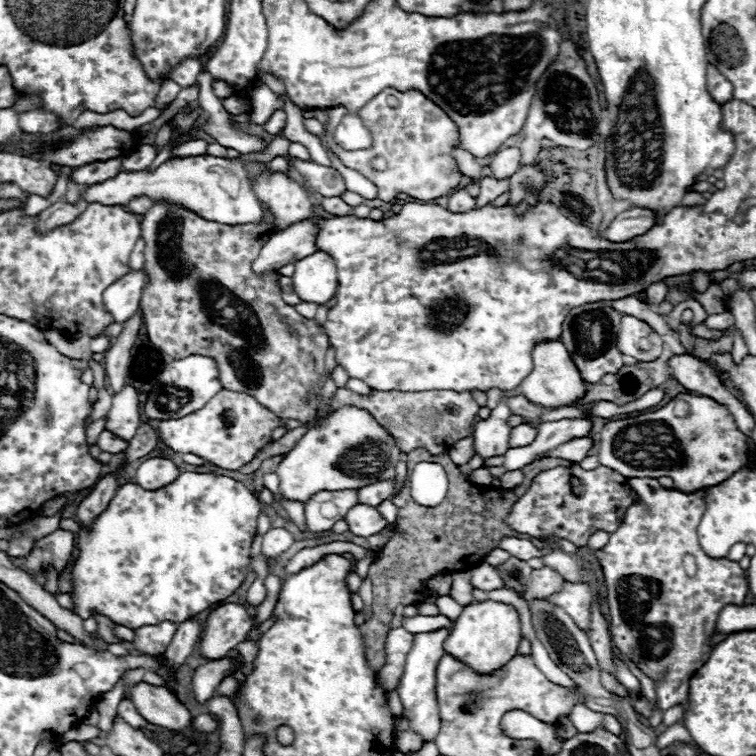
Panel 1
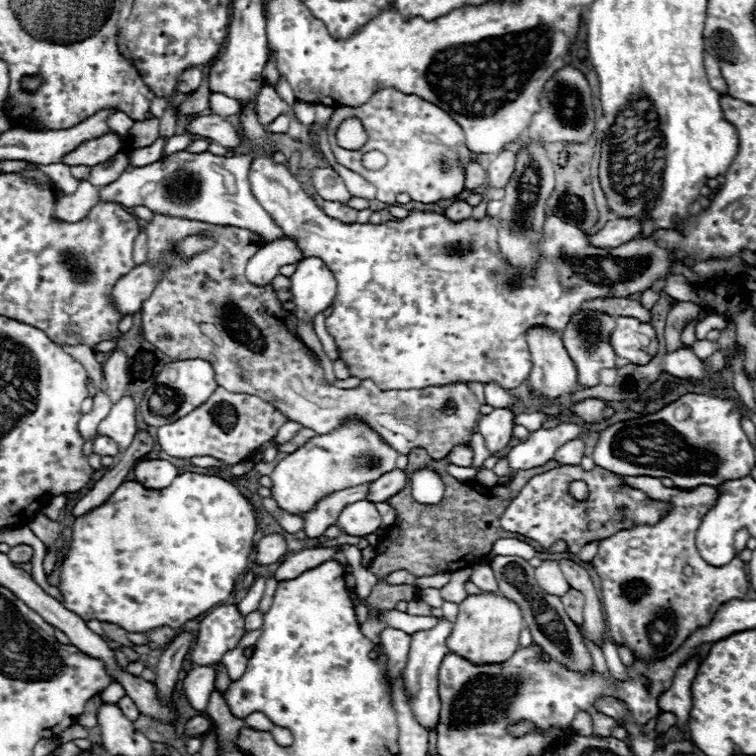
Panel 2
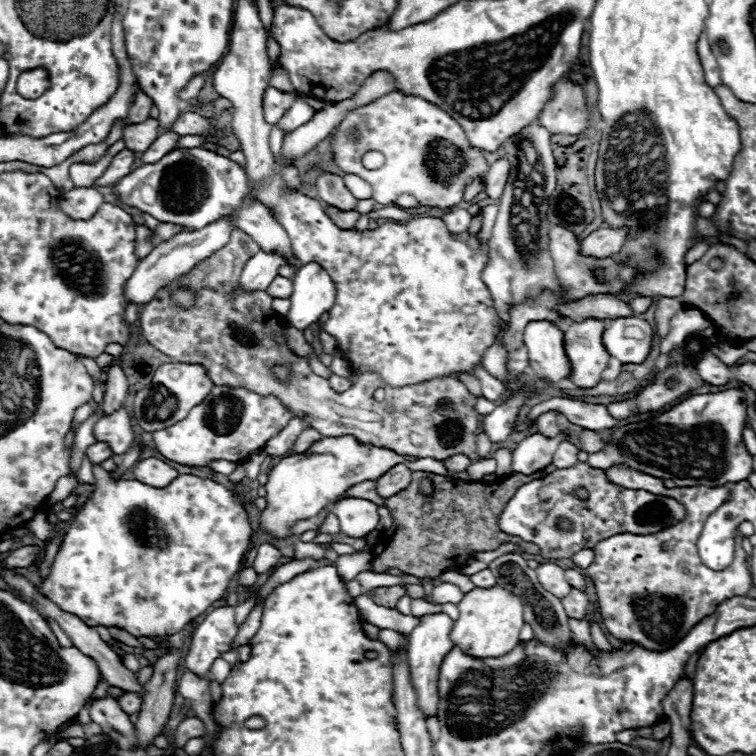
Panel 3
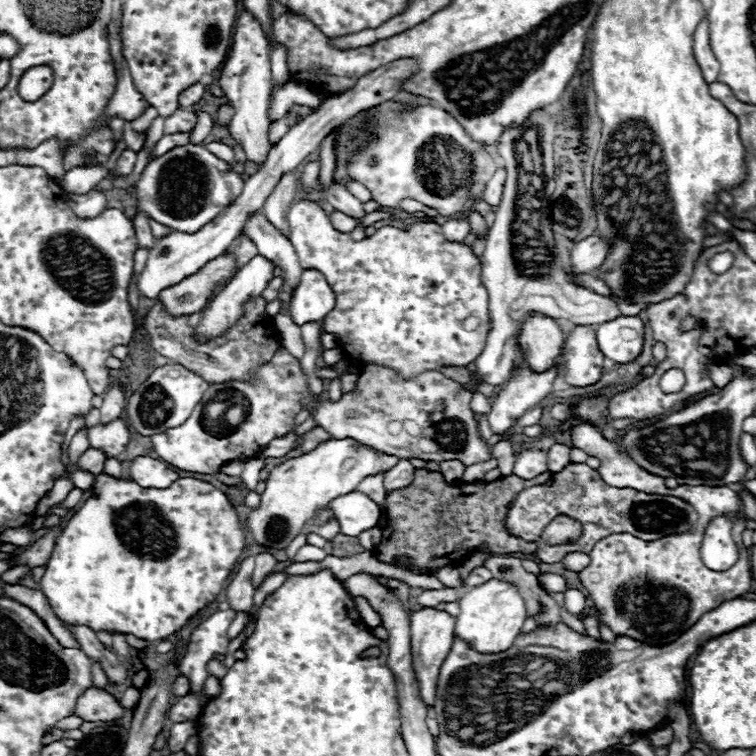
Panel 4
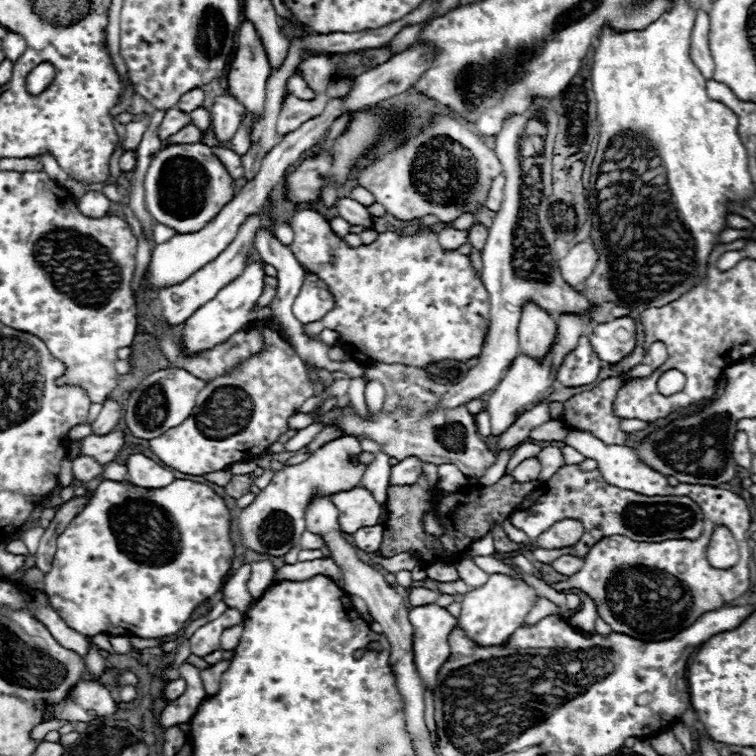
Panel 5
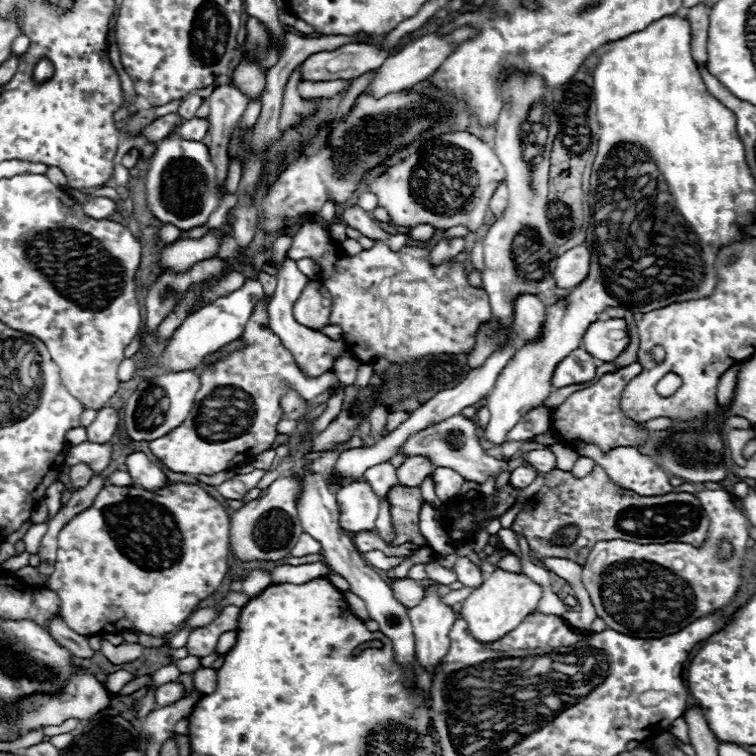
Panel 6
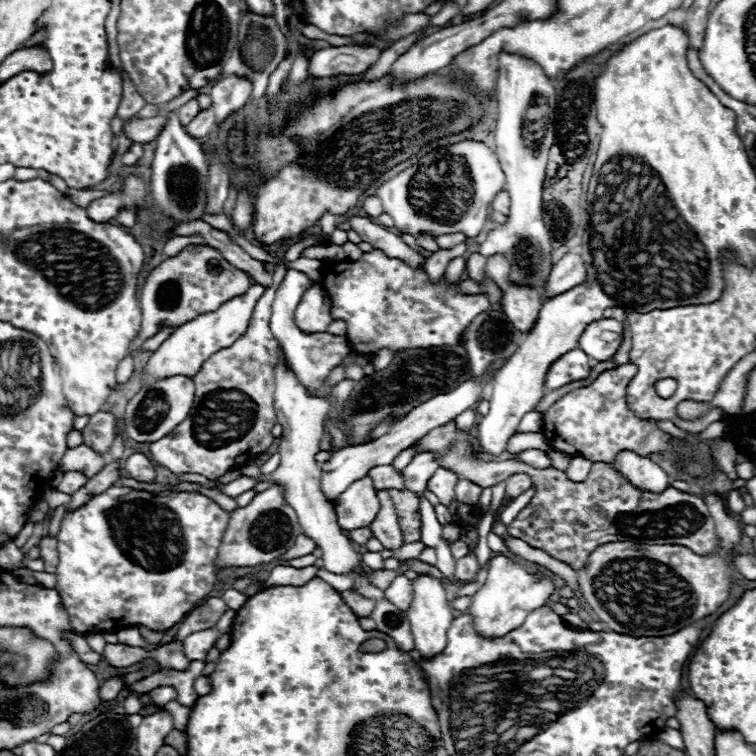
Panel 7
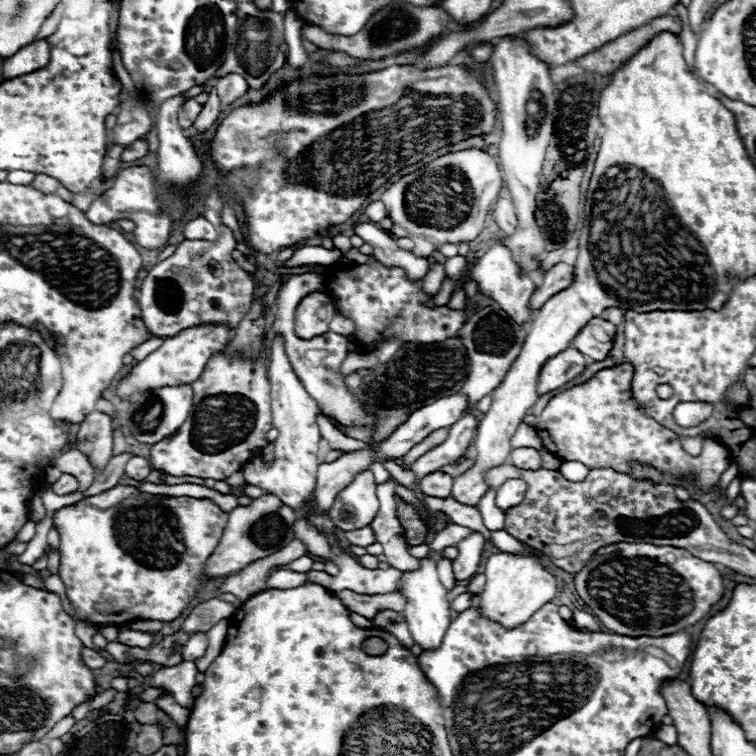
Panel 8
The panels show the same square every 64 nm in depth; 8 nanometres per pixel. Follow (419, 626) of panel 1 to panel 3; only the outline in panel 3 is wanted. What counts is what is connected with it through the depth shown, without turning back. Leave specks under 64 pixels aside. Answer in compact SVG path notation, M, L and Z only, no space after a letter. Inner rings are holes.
M360 594L354 598L356 608L360 610L360 616L364 622L374 624L378 628L390 628L390 630L400 630L404 634L410 634L414 630L414 626L418 624L416 616L404 616L398 610L392 608L384 608L378 606L370 600L368 594Z

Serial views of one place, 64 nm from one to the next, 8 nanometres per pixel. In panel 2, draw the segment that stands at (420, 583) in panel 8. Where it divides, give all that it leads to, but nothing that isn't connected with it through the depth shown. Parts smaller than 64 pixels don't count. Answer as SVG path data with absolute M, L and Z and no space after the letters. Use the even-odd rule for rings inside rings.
M440 618L440 622L430 628L430 630L420 630L412 634L412 644L408 652L408 662L404 668L404 682L406 690L410 694L410 704L414 706L414 716L418 722L422 722L426 728L438 724L438 714L440 714L440 698L438 698L438 668L442 658L450 652L446 646L446 640L452 632L452 622L446 618Z

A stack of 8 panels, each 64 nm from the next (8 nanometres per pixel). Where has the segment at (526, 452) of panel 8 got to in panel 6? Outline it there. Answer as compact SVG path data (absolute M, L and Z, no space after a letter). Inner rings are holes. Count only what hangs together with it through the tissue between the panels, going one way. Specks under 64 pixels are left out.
M538 448L538 450L528 452L526 460L528 460L538 472L544 472L544 474L556 468L556 458L554 458L554 454L552 454L548 448Z

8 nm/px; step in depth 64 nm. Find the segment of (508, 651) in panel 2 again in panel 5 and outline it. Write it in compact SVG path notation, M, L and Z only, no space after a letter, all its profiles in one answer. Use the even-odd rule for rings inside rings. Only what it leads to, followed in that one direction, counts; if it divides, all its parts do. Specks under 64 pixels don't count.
M492 574L484 586L464 594L460 602L462 612L458 616L458 626L466 630L468 638L478 646L500 646L518 626L524 624L524 618L532 610L536 598L538 592L524 580L516 580L506 574Z

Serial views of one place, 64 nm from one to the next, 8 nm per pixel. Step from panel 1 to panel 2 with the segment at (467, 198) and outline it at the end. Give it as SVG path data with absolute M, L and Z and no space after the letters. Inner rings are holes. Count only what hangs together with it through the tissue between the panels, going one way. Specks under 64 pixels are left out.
M454 200L446 210L444 210L446 218L452 220L452 222L460 222L460 220L466 220L470 218L472 214L472 206L466 202L466 200Z

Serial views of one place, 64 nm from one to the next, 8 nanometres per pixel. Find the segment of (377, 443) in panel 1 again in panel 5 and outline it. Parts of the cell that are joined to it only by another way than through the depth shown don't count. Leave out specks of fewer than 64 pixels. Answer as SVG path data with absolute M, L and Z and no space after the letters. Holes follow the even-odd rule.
M344 436L316 450L306 462L290 466L286 470L278 470L272 482L256 496L256 500L238 514L236 524L238 524L240 544L246 550L254 550L258 554L268 554L268 556L288 554L290 548L300 542L300 534L304 532L304 512L316 488L320 488L322 494L332 496L338 490L350 490L350 486L360 484L366 466L354 466L348 462L348 456L360 452L362 450L358 438Z

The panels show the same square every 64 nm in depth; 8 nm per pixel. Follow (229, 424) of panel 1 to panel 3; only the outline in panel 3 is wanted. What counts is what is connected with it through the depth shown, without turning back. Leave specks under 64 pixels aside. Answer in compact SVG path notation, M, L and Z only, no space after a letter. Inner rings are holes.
M212 386L210 394L190 410L190 414L166 428L152 434L156 450L182 466L192 468L208 468L212 460L228 460L228 462L244 462L252 452L260 452L266 442L276 436L286 424L294 418L294 414L272 394L260 396L246 388L230 388L230 386ZM214 410L222 412L222 422L210 422Z

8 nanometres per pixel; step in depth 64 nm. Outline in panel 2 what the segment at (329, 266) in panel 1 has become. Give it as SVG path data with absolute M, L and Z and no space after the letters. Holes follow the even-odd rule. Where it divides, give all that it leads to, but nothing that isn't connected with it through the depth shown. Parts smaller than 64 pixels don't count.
M304 258L296 264L296 272L290 276L292 280L292 302L294 302L294 316L298 320L298 336L316 352L320 358L326 380L332 384L332 380L335 380L333 372L333 362L326 356L320 340L316 338L316 334L312 332L312 324L314 324L314 318L324 312L328 306L332 306L334 302L334 296L336 296L336 280L332 276L332 272L326 268L326 264L320 260L320 258Z

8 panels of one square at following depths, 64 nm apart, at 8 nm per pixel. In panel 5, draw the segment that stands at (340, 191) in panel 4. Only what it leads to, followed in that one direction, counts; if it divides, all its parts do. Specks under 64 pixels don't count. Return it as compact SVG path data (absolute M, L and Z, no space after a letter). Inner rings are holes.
M338 198L338 204L336 204L336 210L338 214L352 226L364 226L364 230L374 230L374 224L372 224L372 216L368 214L368 210L358 204L356 200L352 198Z

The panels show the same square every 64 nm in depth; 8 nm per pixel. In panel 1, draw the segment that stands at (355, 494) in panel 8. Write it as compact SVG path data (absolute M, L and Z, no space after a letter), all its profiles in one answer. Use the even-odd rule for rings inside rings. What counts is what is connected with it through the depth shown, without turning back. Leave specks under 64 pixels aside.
M366 504L352 506L344 516L344 520L352 534L364 536L364 538L378 534L386 528L386 520L380 516L380 512L374 506L366 506Z

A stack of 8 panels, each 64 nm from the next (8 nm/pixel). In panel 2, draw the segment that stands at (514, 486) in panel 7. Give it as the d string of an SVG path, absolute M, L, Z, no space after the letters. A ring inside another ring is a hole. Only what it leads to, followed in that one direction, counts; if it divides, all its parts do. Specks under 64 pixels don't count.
M560 424L554 430L536 430L530 434L528 440L520 442L508 452L510 468L516 472L544 466L548 460L552 460L554 452L558 450L558 446L562 446L562 442L578 436L580 426L576 424Z

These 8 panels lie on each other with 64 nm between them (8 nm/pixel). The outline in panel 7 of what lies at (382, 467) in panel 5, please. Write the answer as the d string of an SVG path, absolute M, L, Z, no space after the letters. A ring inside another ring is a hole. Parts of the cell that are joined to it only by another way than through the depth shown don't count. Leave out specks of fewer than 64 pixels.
M374 466L368 476L372 478L374 486L380 488L396 488L396 490L404 490L404 480L402 476L398 476L398 472L394 470L394 466Z

